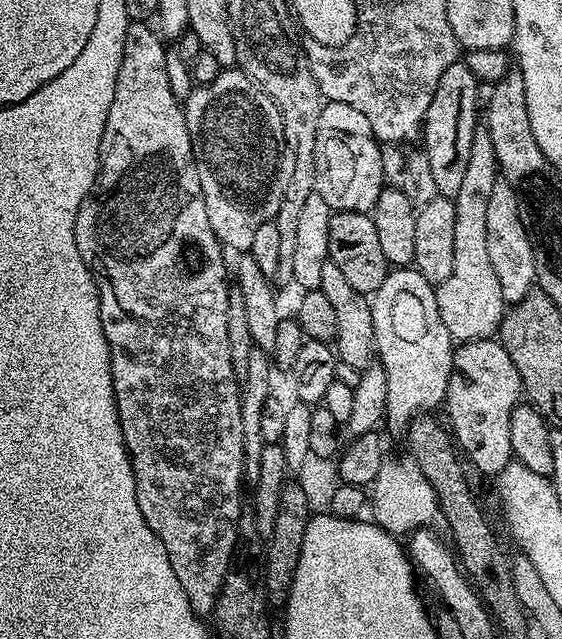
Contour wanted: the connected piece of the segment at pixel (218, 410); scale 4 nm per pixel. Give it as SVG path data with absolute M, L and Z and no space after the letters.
M132 22L127 27L125 34L125 50L121 58L121 70L117 74L117 86L113 90L113 102L107 111L105 118L105 130L103 131L103 141L101 142L101 150L99 151L99 173L95 179L95 184L91 188L91 192L85 199L83 205L79 207L77 214L77 222L75 223L75 237L77 238L77 250L81 254L81 258L85 262L85 266L91 270L92 276L95 277L95 284L99 288L99 313L101 314L101 326L103 333L107 339L109 346L109 354L111 355L111 377L113 378L113 390L115 391L115 405L119 411L119 425L121 426L121 434L123 441L127 447L127 453L131 455L131 469L133 470L133 478L135 479L135 493L137 494L137 506L141 506L141 514L145 518L145 522L149 526L149 530L153 530L157 534L157 538L161 538L161 546L165 546L165 554L169 554L169 566L173 566L173 574L177 574L177 582L181 582L181 590L185 590L185 598L189 598L189 602L193 606L196 616L207 618L215 611L215 599L218 598L219 592L223 589L223 579L227 572L232 571L231 555L235 552L235 540L240 539L239 529L237 527L243 508L243 488L245 489L245 477L243 474L243 427L241 426L241 384L233 370L233 362L229 362L229 338L227 337L227 315L229 314L229 264L223 261L223 252L225 253L224 245L219 243L219 239L213 234L213 226L209 226L209 214L205 206L205 198L201 194L201 182L197 174L197 166L193 158L193 146L189 138L189 130L187 129L187 119L183 113L184 105L175 97L175 88L171 85L171 72L167 69L167 52L165 49L165 41L158 31L150 23L147 22Z

